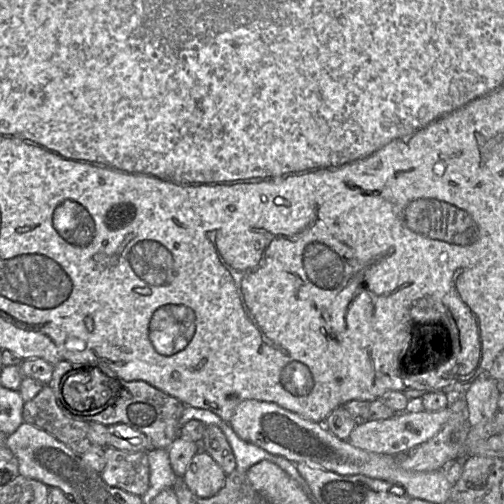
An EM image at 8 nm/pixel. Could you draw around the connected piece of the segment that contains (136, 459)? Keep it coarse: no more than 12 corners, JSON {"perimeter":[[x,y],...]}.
{"perimeter":[[104,448],[109,486],[141,497],[147,452]]}

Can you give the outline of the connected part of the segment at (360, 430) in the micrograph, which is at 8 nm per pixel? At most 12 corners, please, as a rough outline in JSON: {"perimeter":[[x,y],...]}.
{"perimeter":[[408,412],[358,421],[349,442],[397,455],[420,445],[452,414]]}

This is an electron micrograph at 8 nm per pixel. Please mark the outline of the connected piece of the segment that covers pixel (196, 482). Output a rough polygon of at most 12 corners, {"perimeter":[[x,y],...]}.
{"perimeter":[[206,452],[191,459],[183,481],[199,498],[224,486],[226,474]]}

